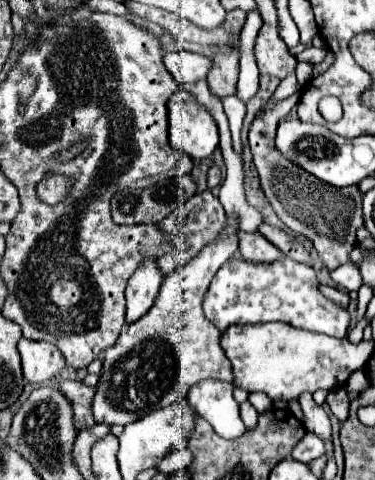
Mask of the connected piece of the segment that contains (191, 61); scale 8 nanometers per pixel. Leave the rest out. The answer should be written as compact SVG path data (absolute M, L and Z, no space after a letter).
M169 52L165 54L163 62L179 86L191 86L209 72L209 58L195 52Z

